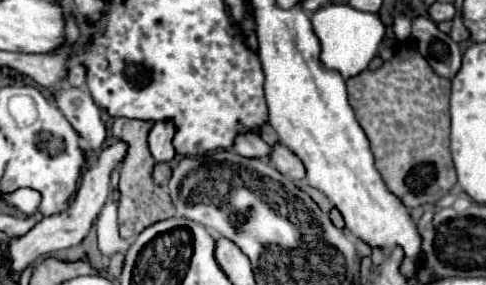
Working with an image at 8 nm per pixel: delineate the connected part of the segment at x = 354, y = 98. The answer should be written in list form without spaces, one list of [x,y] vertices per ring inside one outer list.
[[[405,40],[381,68],[349,78],[347,92],[349,104],[371,142],[379,174],[407,208],[437,202],[451,192],[457,182],[449,152],[451,82],[433,72],[413,40]]]

